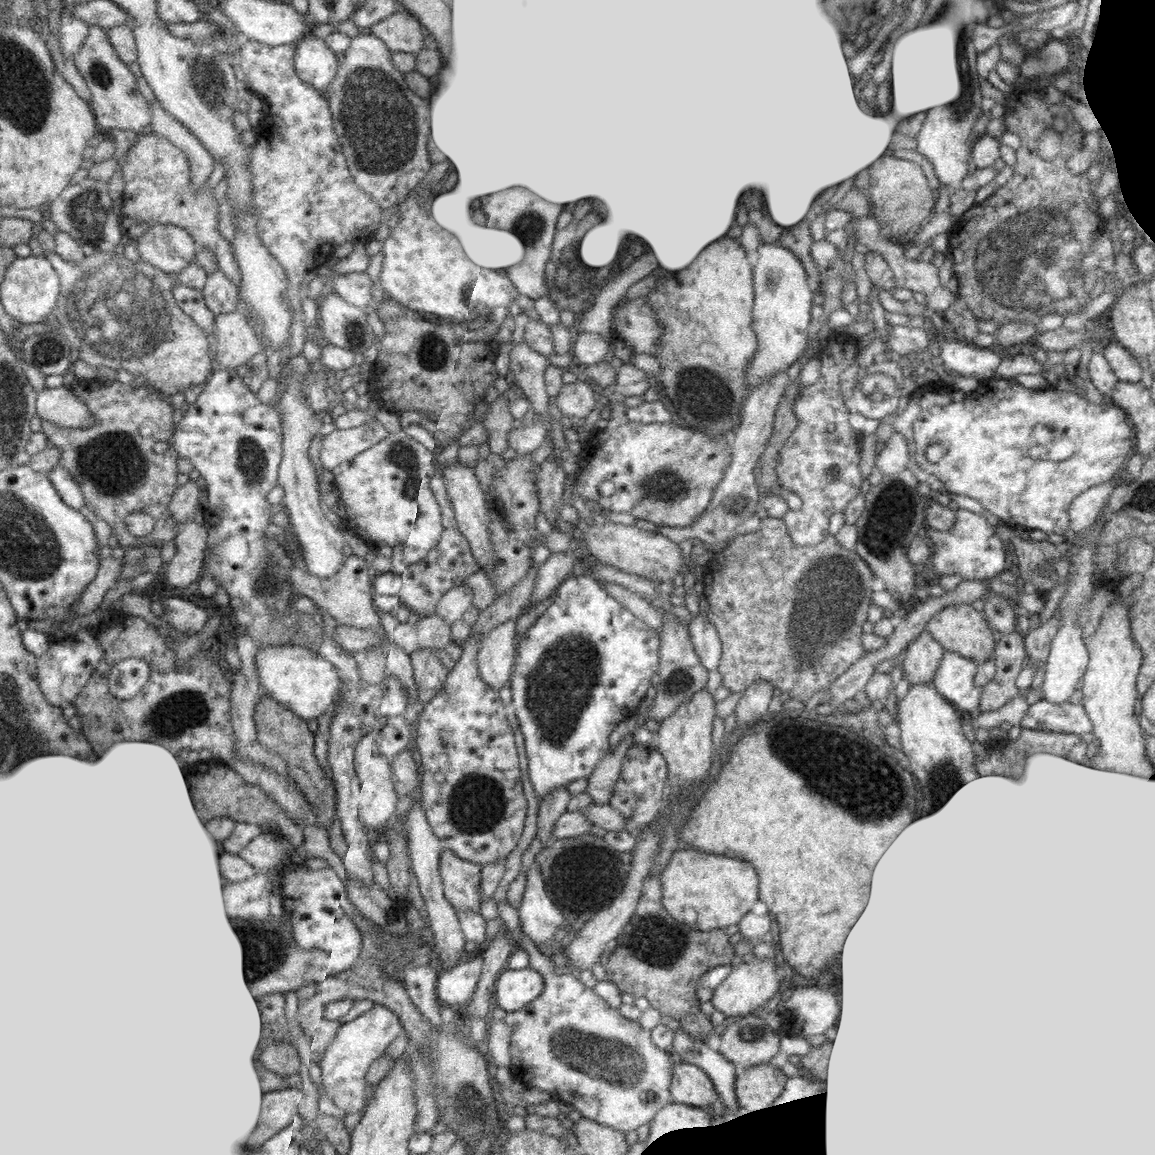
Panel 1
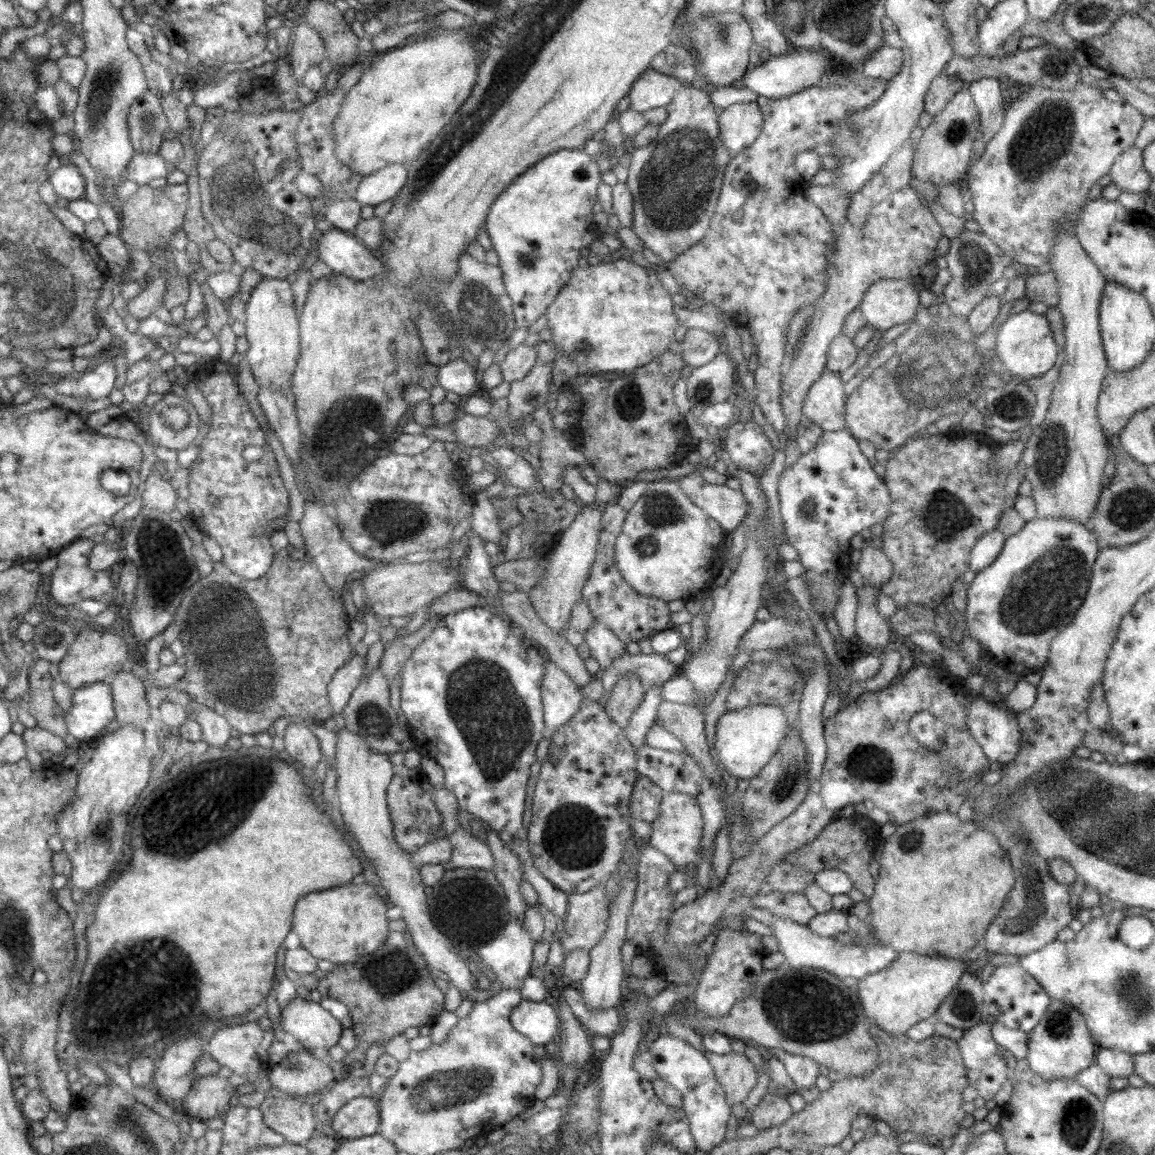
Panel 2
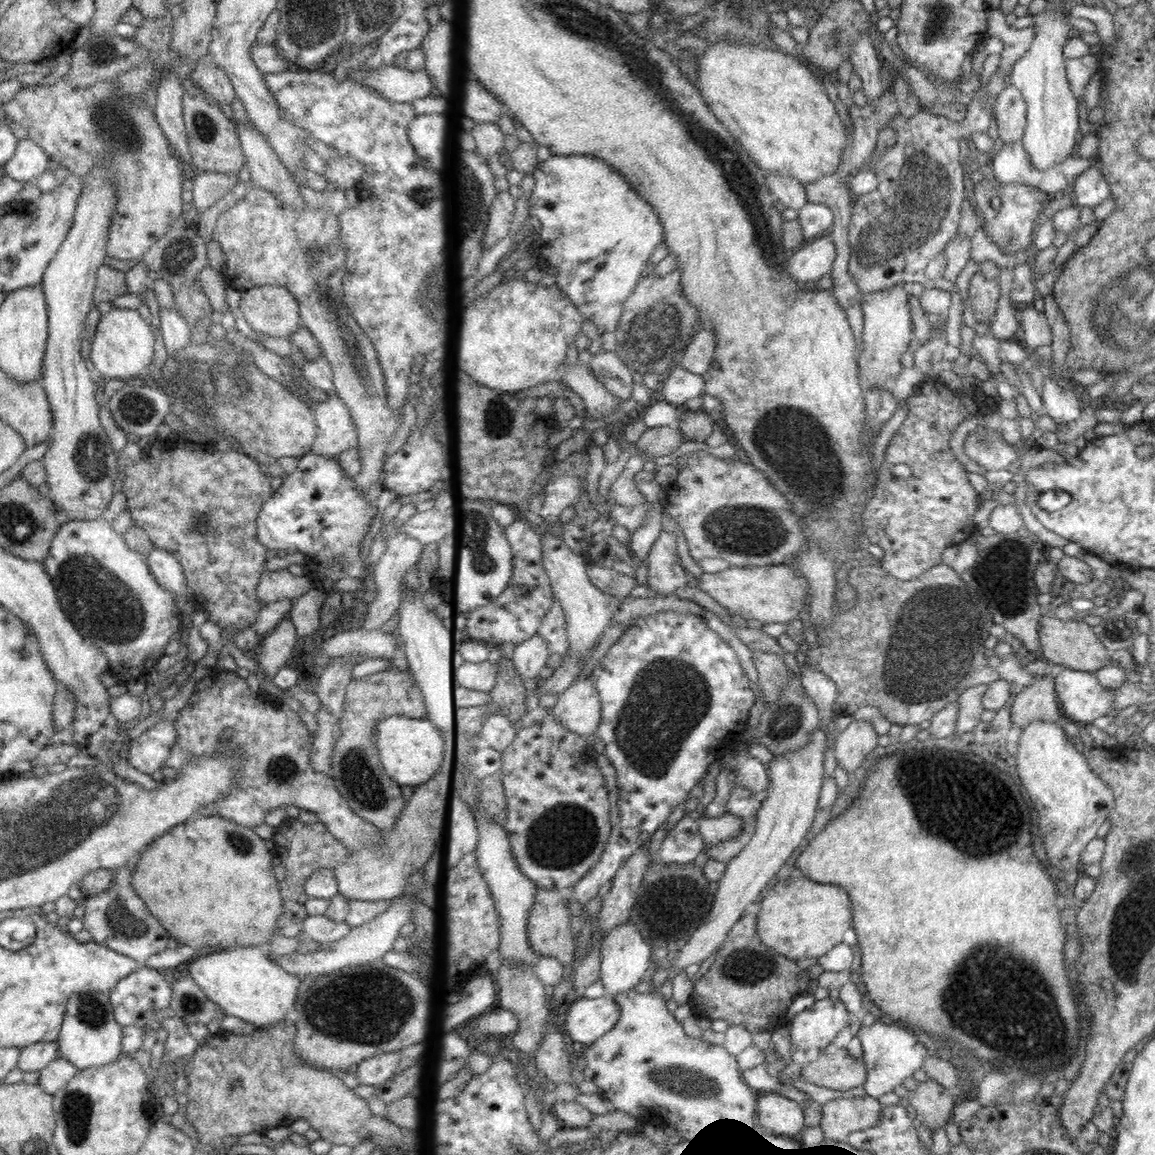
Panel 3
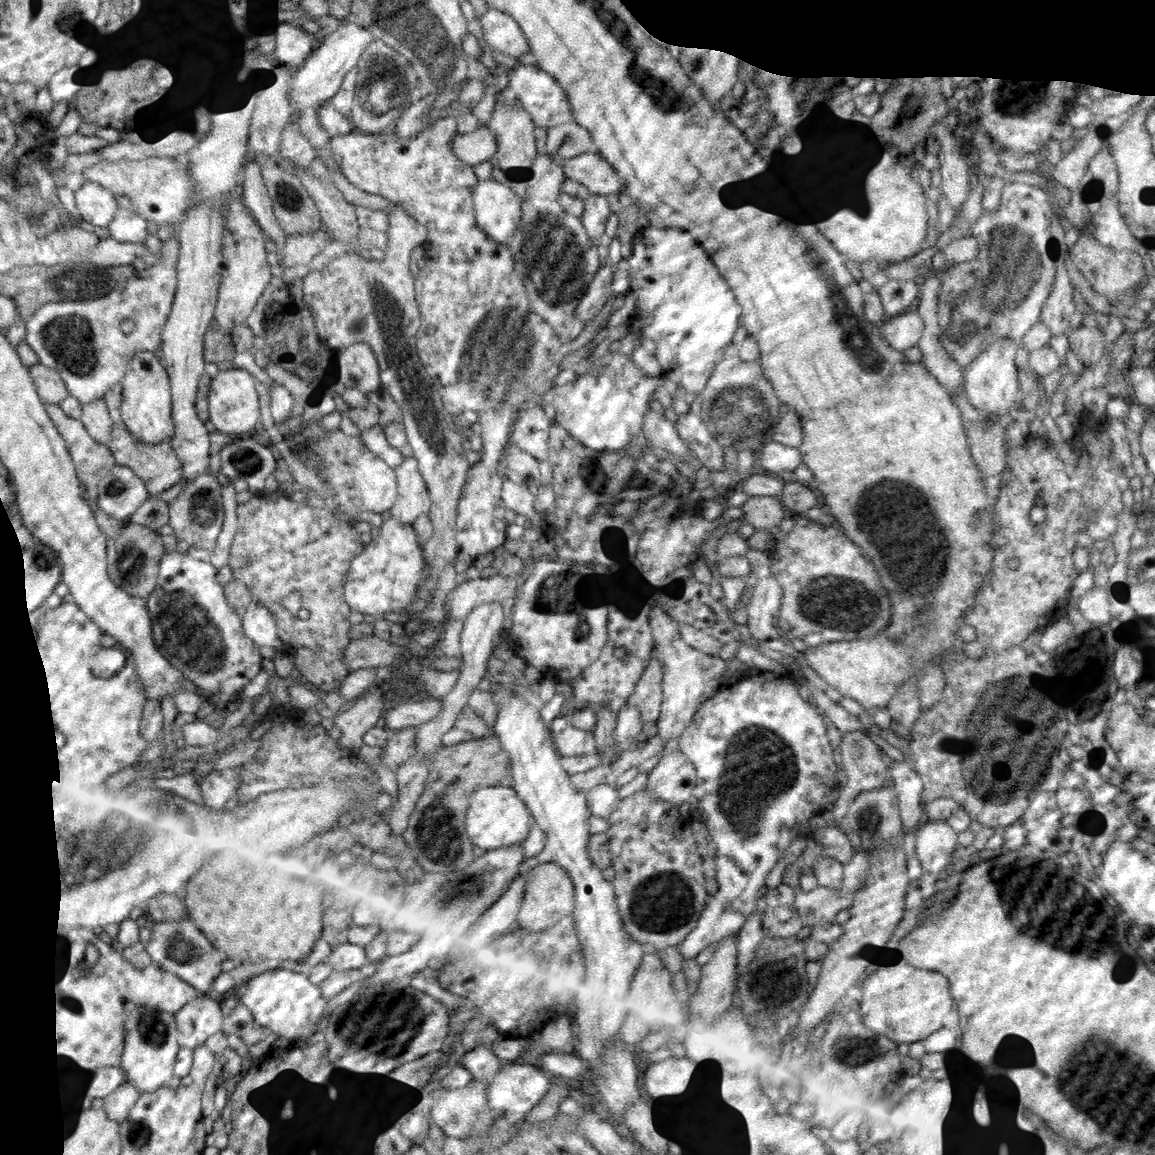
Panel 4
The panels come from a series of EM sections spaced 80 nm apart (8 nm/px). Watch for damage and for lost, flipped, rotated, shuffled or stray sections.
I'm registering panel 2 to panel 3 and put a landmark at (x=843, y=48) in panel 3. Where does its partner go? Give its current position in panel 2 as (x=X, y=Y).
(x=326, y=50)

